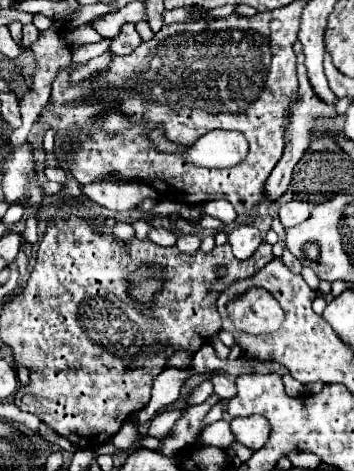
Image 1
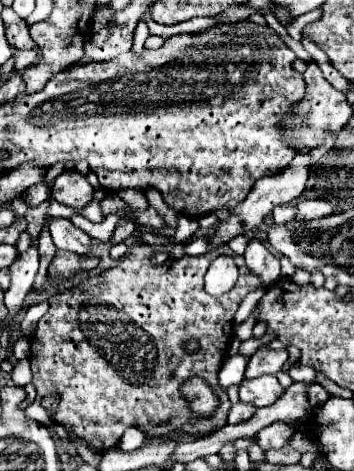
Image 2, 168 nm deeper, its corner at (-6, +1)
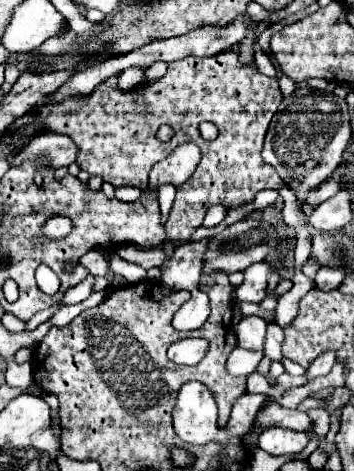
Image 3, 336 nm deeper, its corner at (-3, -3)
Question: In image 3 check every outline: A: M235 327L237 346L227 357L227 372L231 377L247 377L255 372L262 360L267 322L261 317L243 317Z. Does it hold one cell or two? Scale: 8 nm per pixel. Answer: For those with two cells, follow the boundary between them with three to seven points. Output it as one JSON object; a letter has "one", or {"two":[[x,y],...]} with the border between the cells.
{"A":{"two":[[237,346],[239,345],[248,350],[262,353]]}}

